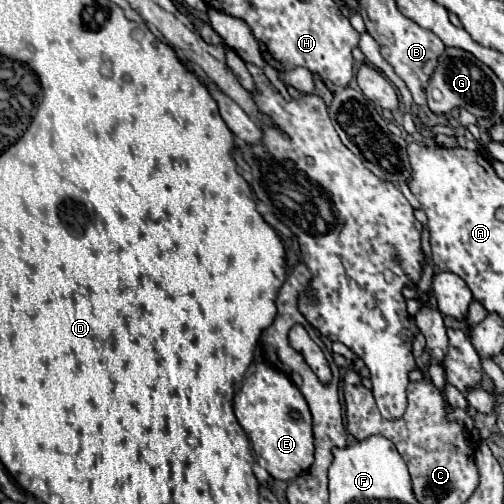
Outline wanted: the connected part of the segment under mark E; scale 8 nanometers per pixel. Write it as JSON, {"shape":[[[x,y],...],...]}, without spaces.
{"shape":[[[258,364],[256,372],[244,378],[242,388],[234,396],[234,414],[238,418],[238,424],[248,434],[256,460],[262,468],[268,470],[268,474],[276,480],[294,480],[298,474],[306,472],[314,462],[314,442],[312,442],[312,416],[308,410],[308,404],[302,396],[302,392],[278,370],[268,368],[266,364]]]}

